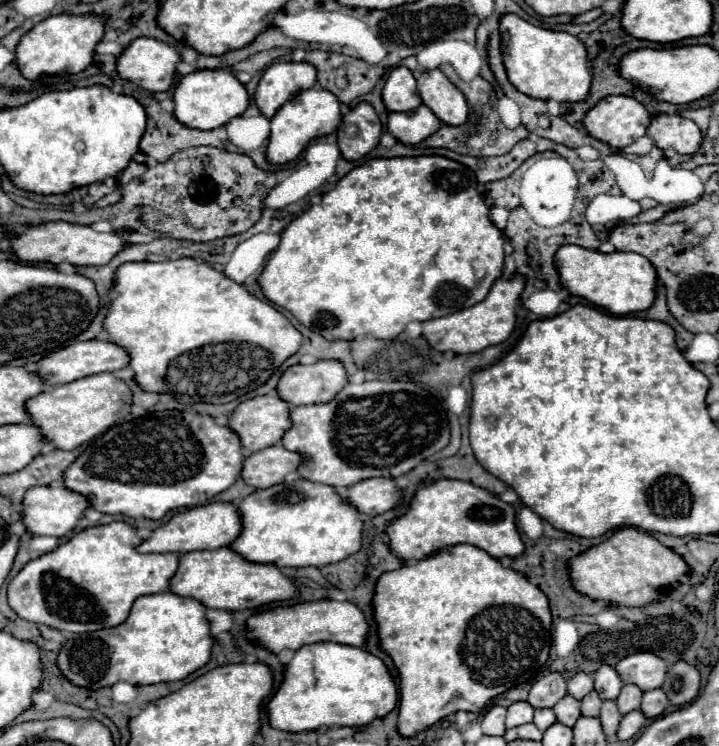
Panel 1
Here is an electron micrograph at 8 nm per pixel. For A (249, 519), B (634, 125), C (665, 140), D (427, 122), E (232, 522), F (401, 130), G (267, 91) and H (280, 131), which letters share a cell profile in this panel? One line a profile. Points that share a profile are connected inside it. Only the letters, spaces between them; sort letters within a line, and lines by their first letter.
A
B
C
D F
E
G
H

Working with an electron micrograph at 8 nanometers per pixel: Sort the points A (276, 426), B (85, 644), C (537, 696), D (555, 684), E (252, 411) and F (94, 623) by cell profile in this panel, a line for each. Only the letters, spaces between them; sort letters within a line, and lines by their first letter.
A E
B
C D
F

